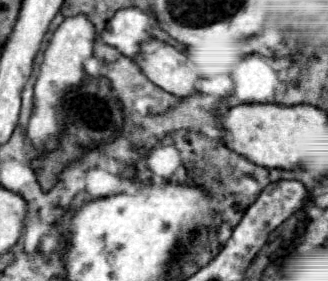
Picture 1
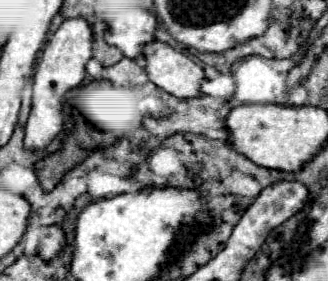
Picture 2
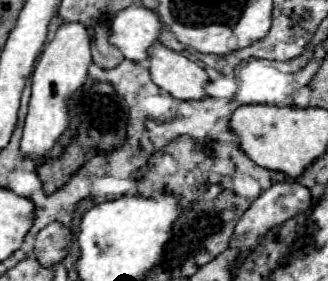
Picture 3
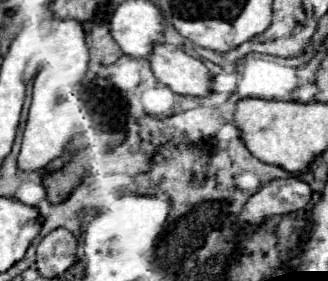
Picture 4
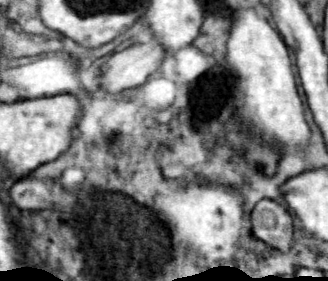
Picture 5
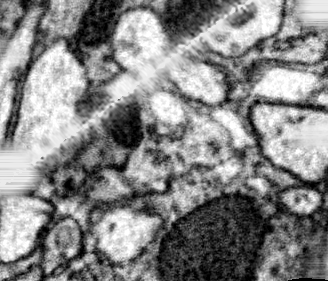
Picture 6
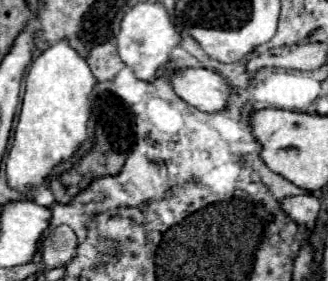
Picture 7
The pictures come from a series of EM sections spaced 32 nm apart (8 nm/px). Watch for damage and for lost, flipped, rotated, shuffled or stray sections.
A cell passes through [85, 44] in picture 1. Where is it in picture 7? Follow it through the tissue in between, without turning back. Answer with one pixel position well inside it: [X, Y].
[55, 106]

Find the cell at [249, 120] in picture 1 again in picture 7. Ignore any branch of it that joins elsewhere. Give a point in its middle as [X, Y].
[308, 150]

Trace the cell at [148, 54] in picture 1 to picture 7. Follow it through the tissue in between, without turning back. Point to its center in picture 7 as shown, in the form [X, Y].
[203, 88]

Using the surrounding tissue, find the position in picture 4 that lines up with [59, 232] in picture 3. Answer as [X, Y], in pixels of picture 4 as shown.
[61, 239]

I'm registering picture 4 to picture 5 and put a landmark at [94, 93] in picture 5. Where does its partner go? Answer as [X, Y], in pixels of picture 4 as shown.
[223, 99]

